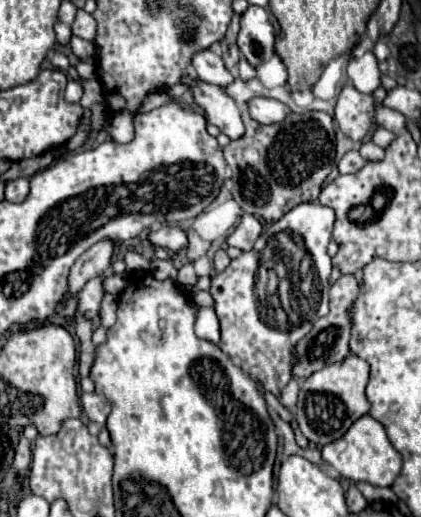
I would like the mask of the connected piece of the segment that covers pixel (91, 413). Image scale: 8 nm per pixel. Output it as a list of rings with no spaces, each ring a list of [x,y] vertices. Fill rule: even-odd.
[[[81,394],[81,406],[83,406],[83,412],[87,414],[87,418],[91,422],[97,422],[97,424],[105,424],[109,412],[111,412],[111,404],[107,402],[107,398],[103,398],[101,394]]]

